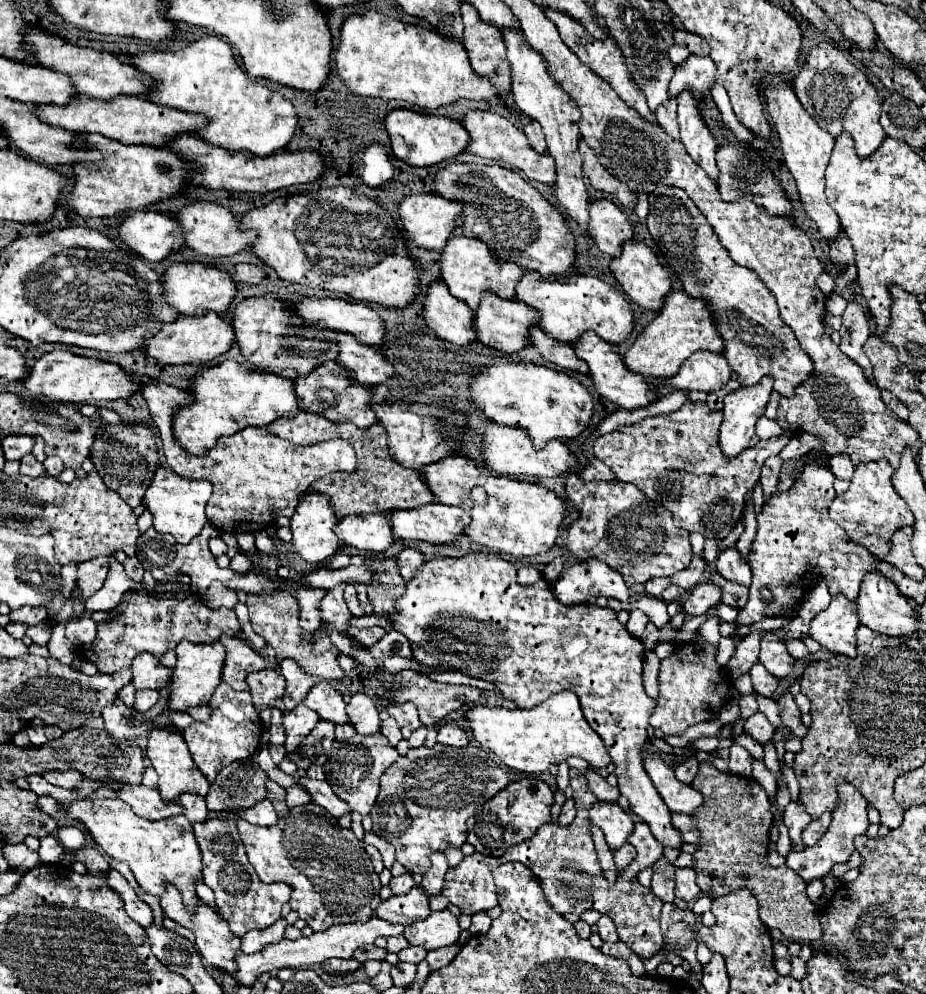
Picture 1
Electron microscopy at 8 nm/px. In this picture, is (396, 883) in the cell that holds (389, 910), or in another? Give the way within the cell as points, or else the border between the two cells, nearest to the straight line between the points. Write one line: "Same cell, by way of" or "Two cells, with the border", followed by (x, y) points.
Two cells, with the border (393, 896), (401, 896), (407, 894), (409, 893), (409, 891), (412, 891), (413, 887), (415, 887), (416, 885)

